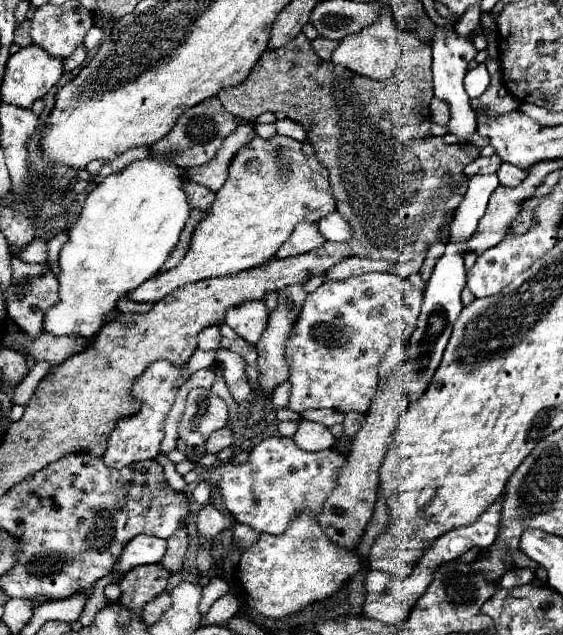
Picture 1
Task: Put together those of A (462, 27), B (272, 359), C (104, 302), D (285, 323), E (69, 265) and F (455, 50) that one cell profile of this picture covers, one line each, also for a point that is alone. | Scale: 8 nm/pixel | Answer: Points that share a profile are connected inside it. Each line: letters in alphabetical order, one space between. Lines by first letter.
A
B D
C E
F

